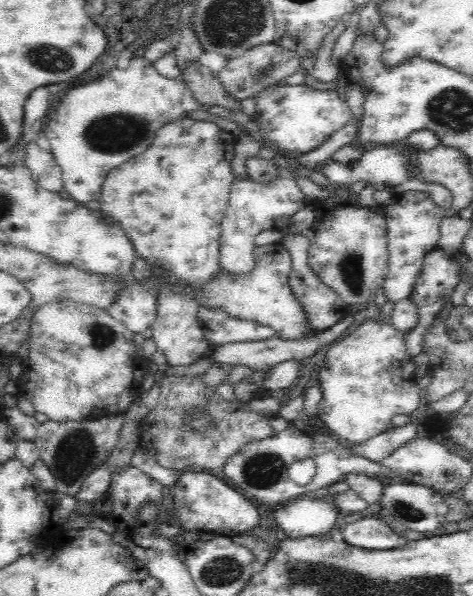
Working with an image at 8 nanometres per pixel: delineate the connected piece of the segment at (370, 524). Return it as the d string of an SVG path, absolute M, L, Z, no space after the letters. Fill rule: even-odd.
M362 518L358 522L346 523L342 533L346 543L366 549L396 548L402 542L398 533L392 531L386 520L382 522L382 520Z

